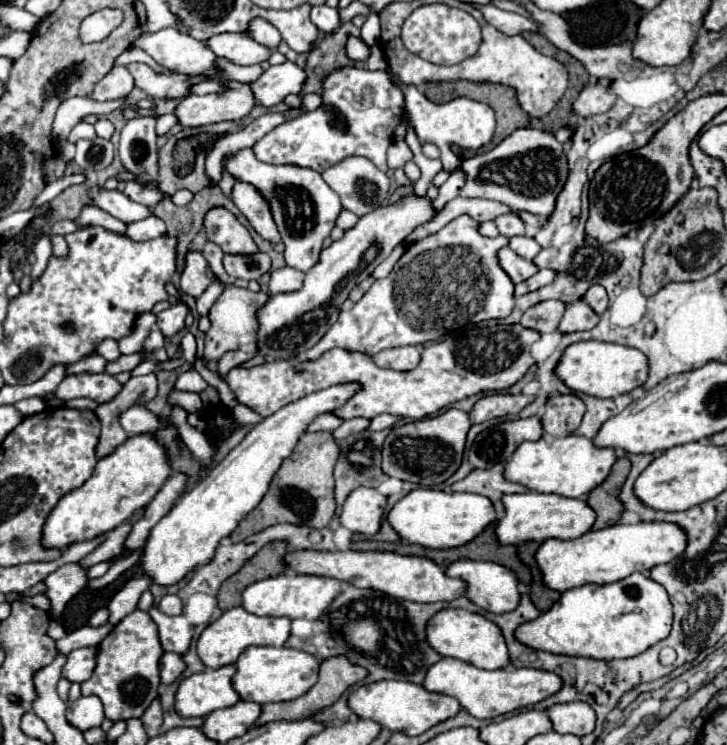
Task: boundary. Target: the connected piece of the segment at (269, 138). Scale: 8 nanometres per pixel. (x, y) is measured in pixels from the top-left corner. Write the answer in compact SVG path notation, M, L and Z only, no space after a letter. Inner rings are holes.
M340 67L332 71L322 85L324 105L296 119L284 121L260 139L252 149L254 155L272 165L300 165L318 173L340 163L350 155L368 157L380 171L388 171L386 149L394 139L396 127L402 123L404 95L392 81L390 73L360 67Z

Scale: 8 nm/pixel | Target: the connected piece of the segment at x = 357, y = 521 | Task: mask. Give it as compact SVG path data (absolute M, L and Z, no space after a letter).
M358 487L350 497L346 497L342 513L340 513L340 525L354 533L372 535L380 529L380 521L386 509L386 497L380 495L372 487Z

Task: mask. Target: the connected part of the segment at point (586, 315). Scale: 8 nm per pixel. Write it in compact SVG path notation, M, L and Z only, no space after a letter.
M580 299L580 301L576 301L576 303L572 303L572 305L566 307L558 331L560 333L588 331L588 329L596 327L596 323L598 323L598 315Z

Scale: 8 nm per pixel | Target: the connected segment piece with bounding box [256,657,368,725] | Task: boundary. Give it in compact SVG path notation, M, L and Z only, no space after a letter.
M332 657L332 659L326 659L322 661L320 665L320 673L318 673L318 681L312 685L312 689L298 697L298 699L292 699L292 701L282 701L282 703L268 703L262 707L262 715L258 717L256 725L266 725L270 721L300 721L304 717L310 717L326 707L330 707L332 703L338 701L338 697L352 685L356 685L358 681L362 681L364 677L368 675L366 669L358 667L358 665L352 665L346 657Z

